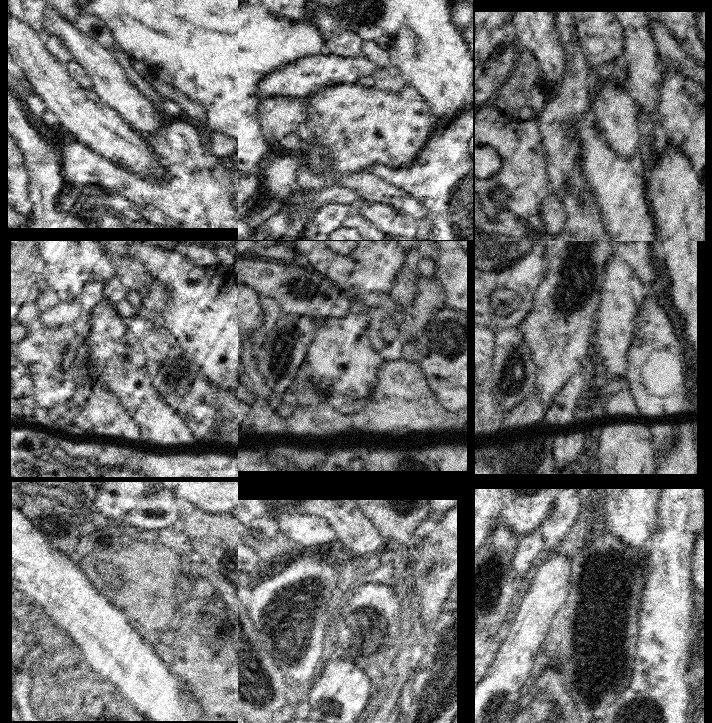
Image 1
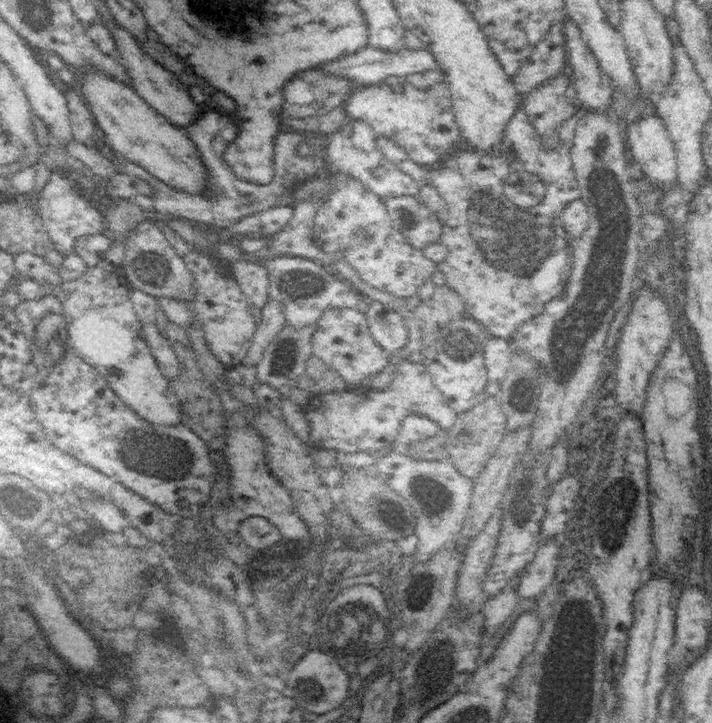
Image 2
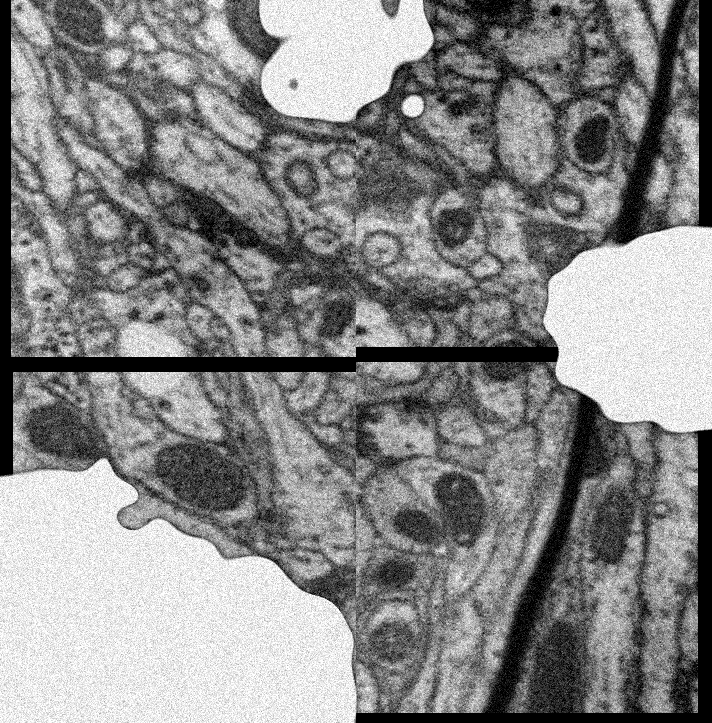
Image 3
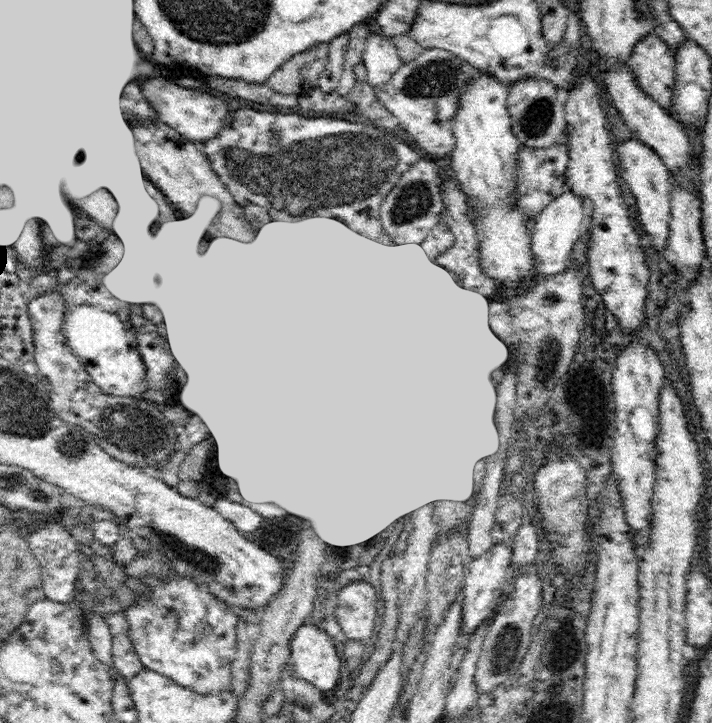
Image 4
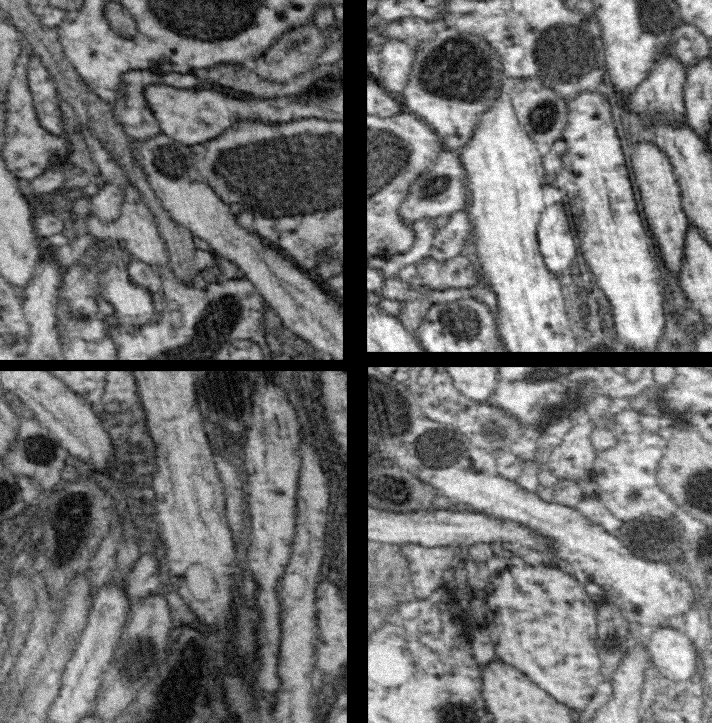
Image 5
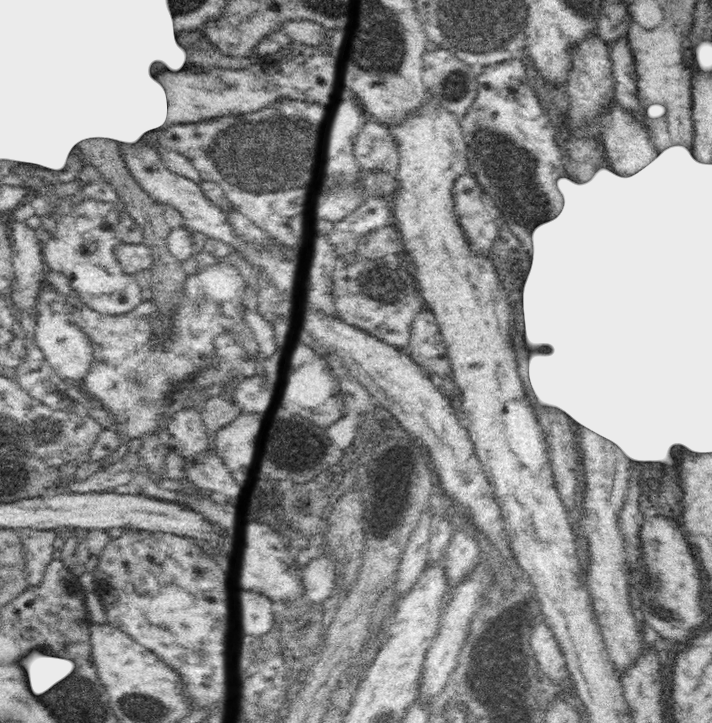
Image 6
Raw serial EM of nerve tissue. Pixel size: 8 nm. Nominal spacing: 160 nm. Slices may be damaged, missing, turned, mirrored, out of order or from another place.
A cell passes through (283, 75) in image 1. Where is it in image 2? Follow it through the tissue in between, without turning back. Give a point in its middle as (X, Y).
(372, 66)

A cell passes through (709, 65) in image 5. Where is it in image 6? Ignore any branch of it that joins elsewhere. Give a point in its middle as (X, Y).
(623, 63)

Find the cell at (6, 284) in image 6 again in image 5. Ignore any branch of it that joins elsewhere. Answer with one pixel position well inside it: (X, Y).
(16, 246)

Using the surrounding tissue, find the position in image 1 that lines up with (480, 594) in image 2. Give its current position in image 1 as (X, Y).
(493, 569)

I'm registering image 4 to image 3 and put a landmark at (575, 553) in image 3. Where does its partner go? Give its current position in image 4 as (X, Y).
(582, 531)

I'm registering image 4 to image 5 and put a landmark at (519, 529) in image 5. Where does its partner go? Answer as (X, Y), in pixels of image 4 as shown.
(151, 524)

